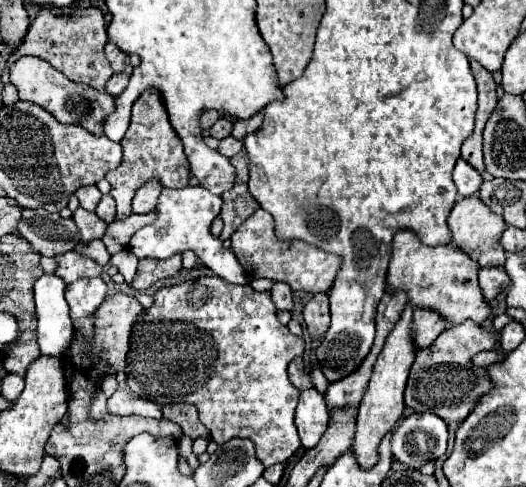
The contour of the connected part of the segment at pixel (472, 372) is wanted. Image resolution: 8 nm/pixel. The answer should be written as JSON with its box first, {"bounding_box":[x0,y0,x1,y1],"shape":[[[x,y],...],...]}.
{"bounding_box":[404,321,494,423],"shape":[[[474,321],[446,329],[430,347],[416,351],[404,393],[406,405],[416,413],[434,413],[446,423],[464,421],[474,409],[476,401],[492,389],[488,371],[472,365],[472,357],[488,349],[494,349],[494,335],[484,331]]]}

